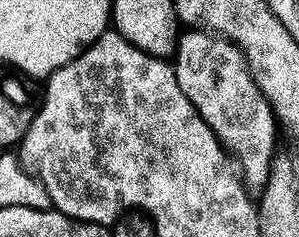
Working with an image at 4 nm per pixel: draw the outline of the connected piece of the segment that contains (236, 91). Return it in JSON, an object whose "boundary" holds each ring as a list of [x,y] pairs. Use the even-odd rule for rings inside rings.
{"boundary":[[[196,27],[193,33],[186,32],[179,38],[174,54],[174,68],[178,87],[182,87],[182,95],[194,103],[198,115],[214,131],[214,135],[223,143],[225,149],[236,158],[237,165],[244,179],[244,184],[249,190],[263,190],[268,182],[268,172],[272,166],[272,158],[277,152],[276,133],[278,134],[278,122],[273,113],[270,103],[262,95],[258,83],[248,74],[244,64],[244,55],[240,48],[229,41],[227,37],[222,37],[218,33],[205,31],[203,28]]]}

